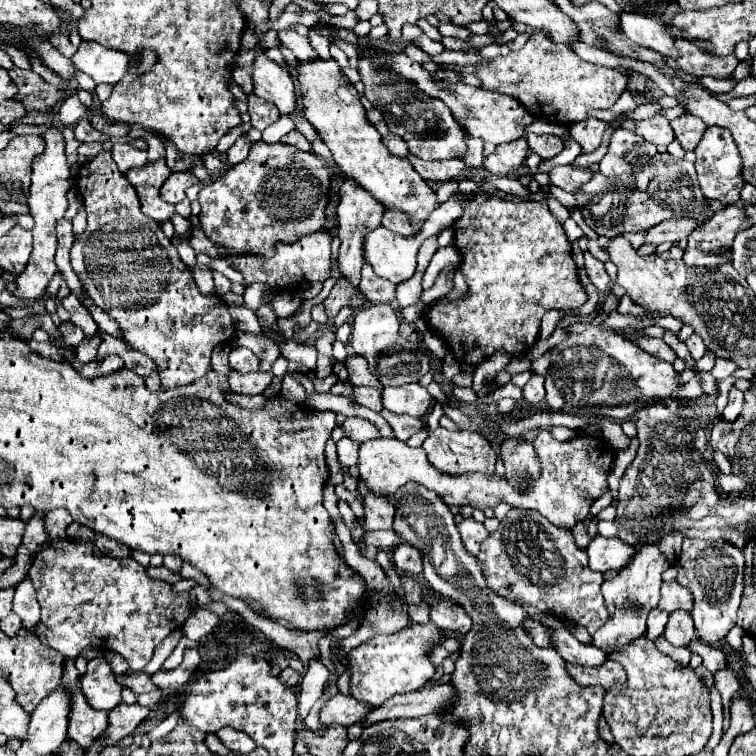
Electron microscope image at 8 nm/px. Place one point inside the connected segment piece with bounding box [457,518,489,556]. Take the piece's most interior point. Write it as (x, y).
(472, 532)

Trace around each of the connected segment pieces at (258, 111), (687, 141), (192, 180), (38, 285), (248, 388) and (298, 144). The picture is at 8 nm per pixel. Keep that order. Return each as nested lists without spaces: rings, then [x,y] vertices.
[[[253,92],[247,94],[247,104],[249,104],[251,124],[257,130],[265,130],[267,126],[271,126],[279,118],[277,108],[271,102],[265,102],[263,98],[257,98]]]
[[[683,114],[675,120],[671,120],[673,126],[673,134],[679,140],[679,144],[683,146],[683,150],[695,150],[697,142],[703,138],[707,126],[701,122],[701,118]]]
[[[177,172],[177,174],[171,174],[165,184],[163,184],[163,200],[169,202],[169,204],[177,204],[185,198],[185,190],[193,184],[197,184],[199,180],[191,174],[191,172]]]
[[[51,126],[45,134],[45,154],[37,156],[33,160],[33,178],[31,178],[31,190],[29,190],[29,208],[31,208],[31,216],[35,220],[35,228],[33,232],[33,252],[29,258],[27,268],[17,276],[15,284],[15,292],[13,296],[19,300],[43,300],[47,296],[47,284],[51,280],[51,276],[57,272],[55,266],[55,250],[57,250],[57,236],[55,236],[55,222],[59,218],[63,218],[65,210],[69,208],[67,204],[67,190],[71,188],[71,180],[69,180],[69,166],[65,160],[65,142],[61,136],[61,130],[57,130],[57,126]]]
[[[229,372],[229,386],[233,392],[239,394],[263,394],[271,386],[273,374],[271,372],[251,372],[251,374],[237,374]]]
[[[293,130],[293,132],[289,132],[287,136],[283,136],[283,138],[281,138],[281,142],[283,144],[293,145],[295,148],[299,148],[299,150],[312,150],[311,142],[309,142],[305,136],[299,134],[299,132],[295,132],[295,130]]]

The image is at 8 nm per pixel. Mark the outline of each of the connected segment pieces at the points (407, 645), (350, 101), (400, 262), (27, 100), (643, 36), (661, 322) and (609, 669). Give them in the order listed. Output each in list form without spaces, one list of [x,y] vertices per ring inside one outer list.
[[[433,622],[421,626],[411,624],[395,634],[377,634],[371,640],[363,642],[355,650],[349,652],[349,672],[351,672],[351,694],[373,706],[389,700],[393,694],[407,694],[419,690],[425,682],[429,682],[435,674],[435,666],[429,660],[431,650],[445,642],[447,632],[441,632]]]
[[[321,58],[301,62],[297,68],[297,84],[305,118],[313,124],[321,140],[327,144],[333,160],[343,170],[343,174],[363,186],[383,206],[403,210],[411,218],[415,232],[419,232],[423,222],[437,208],[437,196],[433,188],[413,170],[409,160],[389,154],[381,142],[381,134],[373,130],[375,126],[365,120],[365,108],[359,100],[359,94],[355,86],[345,78],[341,66]]]
[[[377,226],[365,238],[365,256],[377,276],[393,284],[401,284],[415,274],[417,250],[423,240],[425,236],[421,232],[405,238],[383,226]]]
[[[13,68],[13,70],[9,70],[9,76],[17,84],[17,88],[19,88],[17,100],[21,100],[25,104],[27,112],[33,112],[33,110],[47,112],[49,106],[57,106],[65,98],[63,92],[59,92],[55,86],[47,84],[33,70]]]
[[[621,12],[621,28],[635,44],[653,48],[659,54],[675,60],[679,58],[679,50],[675,48],[675,36],[669,34],[667,26],[661,20],[637,12]]]
[[[671,315],[655,318],[653,319],[653,322],[656,326],[668,329],[671,332],[673,332],[675,335],[678,335],[683,325],[680,320],[673,318]]]
[[[607,660],[605,664],[601,664],[599,668],[585,668],[585,666],[565,666],[569,670],[569,676],[573,680],[577,680],[579,684],[583,686],[603,686],[605,690],[611,688],[613,684],[623,684],[625,682],[625,672],[621,668],[621,664],[613,662],[613,660]]]

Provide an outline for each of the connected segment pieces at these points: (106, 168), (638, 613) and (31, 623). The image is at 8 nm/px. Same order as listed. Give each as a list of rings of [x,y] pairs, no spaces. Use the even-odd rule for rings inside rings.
[[[99,152],[81,166],[75,188],[87,210],[87,232],[73,242],[71,266],[91,300],[119,324],[127,344],[157,362],[161,390],[205,376],[213,348],[235,334],[225,300],[199,292],[177,248],[169,244],[157,222],[141,214],[133,186],[117,170],[109,152]]]
[[[651,544],[649,546],[637,546],[637,554],[629,562],[629,566],[619,570],[617,578],[607,580],[601,586],[601,592],[605,596],[605,606],[611,612],[609,612],[609,620],[605,622],[605,626],[599,628],[593,634],[593,646],[607,652],[607,656],[609,656],[609,654],[621,650],[623,646],[627,646],[629,642],[633,642],[633,640],[637,640],[637,638],[641,638],[645,634],[645,620],[647,620],[647,614],[653,608],[657,608],[657,604],[659,604],[661,574],[667,568],[669,568],[669,562],[659,552],[657,544],[653,544],[653,546]]]
[[[29,578],[19,582],[17,588],[15,588],[13,612],[21,618],[23,628],[35,632],[35,626],[37,626],[41,614],[39,614],[39,604],[37,604],[37,598],[35,598],[35,588],[33,588]]]

